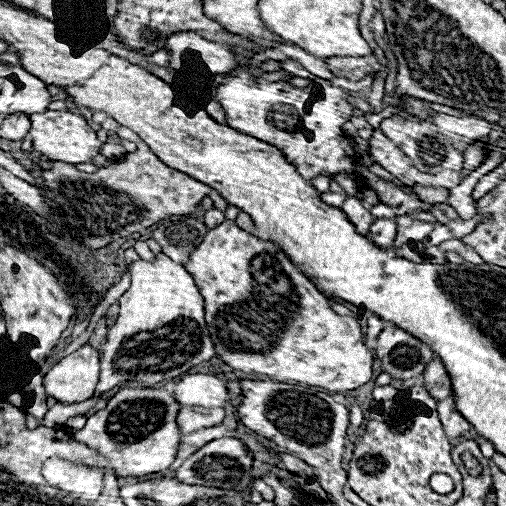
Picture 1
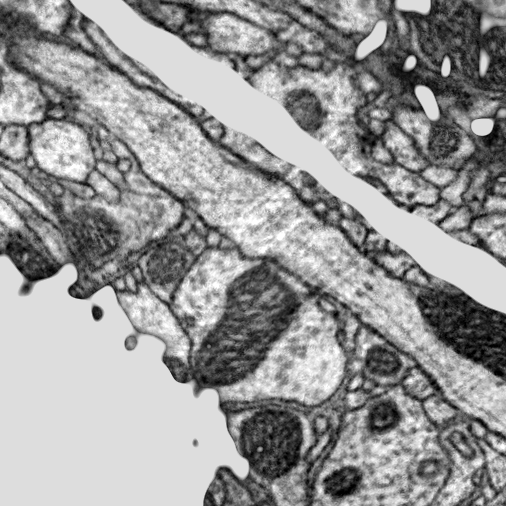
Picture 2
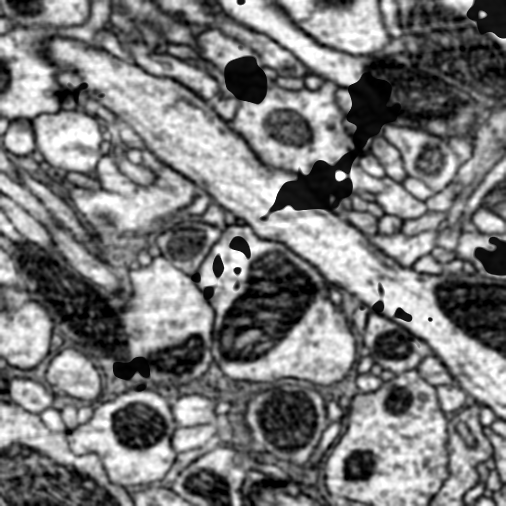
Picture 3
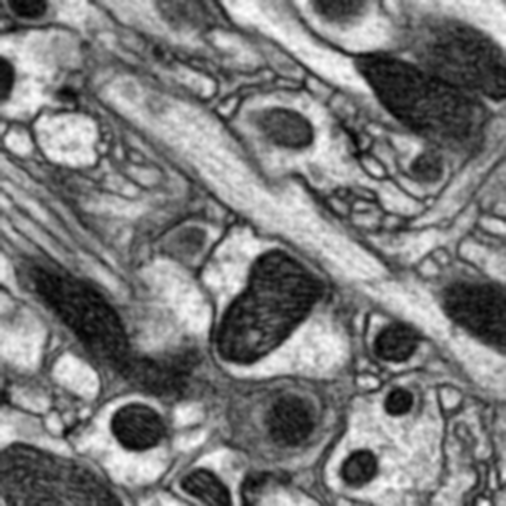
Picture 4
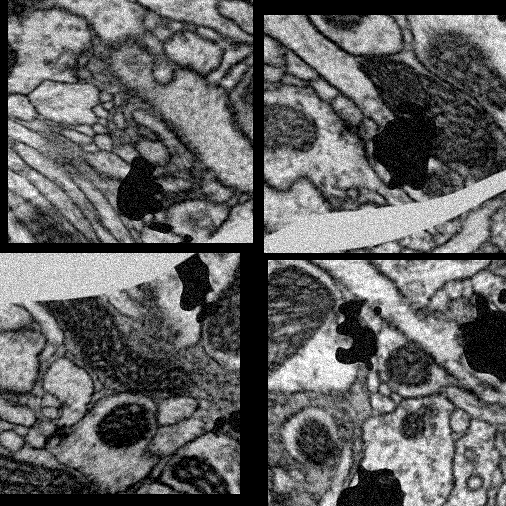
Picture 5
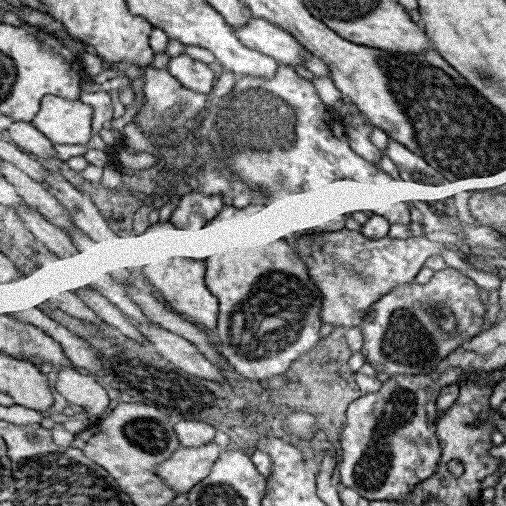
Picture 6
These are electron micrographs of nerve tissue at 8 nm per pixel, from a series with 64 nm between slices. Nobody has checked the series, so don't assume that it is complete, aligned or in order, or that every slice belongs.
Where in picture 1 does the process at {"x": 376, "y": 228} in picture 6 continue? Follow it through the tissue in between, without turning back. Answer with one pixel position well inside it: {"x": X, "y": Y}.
{"x": 354, "y": 210}

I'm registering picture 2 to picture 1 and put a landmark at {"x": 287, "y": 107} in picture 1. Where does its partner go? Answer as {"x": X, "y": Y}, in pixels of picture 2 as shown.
{"x": 308, "y": 94}

